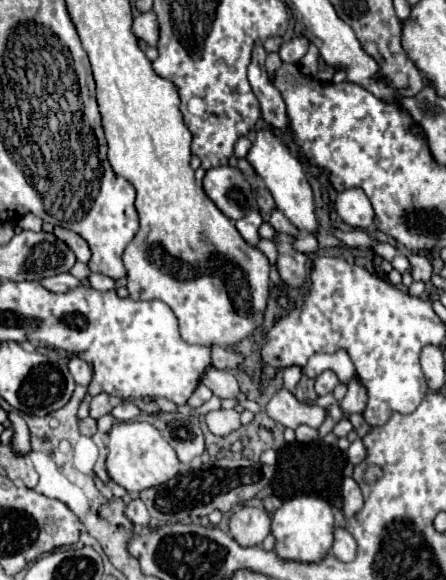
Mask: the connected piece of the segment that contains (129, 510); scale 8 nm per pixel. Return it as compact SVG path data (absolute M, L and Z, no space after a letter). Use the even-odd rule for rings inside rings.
M132 498L124 510L124 514L136 524L136 526L148 526L150 524L150 514L140 498Z

